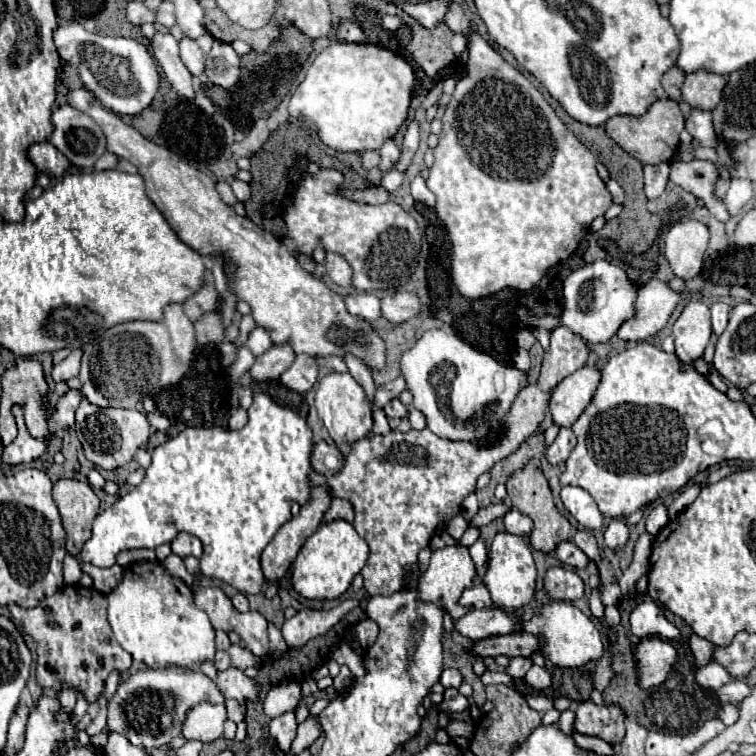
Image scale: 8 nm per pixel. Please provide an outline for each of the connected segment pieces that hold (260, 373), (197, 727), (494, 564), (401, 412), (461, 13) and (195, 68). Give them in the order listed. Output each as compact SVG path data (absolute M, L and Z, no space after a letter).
M287 344L273 346L271 350L255 358L253 380L259 380L259 382L277 380L289 368L293 358L295 358L295 352Z
M199 702L193 706L183 722L181 736L185 740L199 740L199 742L213 742L223 736L223 724L227 720L227 712L223 704Z
M497 532L489 548L487 572L483 576L483 584L487 586L493 604L507 608L507 610L517 610L517 608L531 604L535 598L535 576L537 576L535 562L525 540L517 534Z
M391 400L391 402L387 402L383 410L385 410L387 418L403 418L403 416L407 416L407 408L405 408L399 400Z
M451 2L449 12L445 16L445 24L451 28L451 32L465 34L469 28L469 14L457 2Z
M183 38L181 42L179 42L179 50L181 50L181 60L183 60L183 64L187 66L187 70L193 74L193 76L201 76L203 74L203 60L205 60L205 56L203 56L203 52L201 52L201 48L197 46L197 42L195 40L191 40L191 38Z

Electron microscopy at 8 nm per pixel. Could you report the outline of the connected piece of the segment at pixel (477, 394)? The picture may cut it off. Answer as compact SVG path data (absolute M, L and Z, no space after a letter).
M427 330L417 340L417 344L403 354L401 372L407 380L407 388L413 394L413 406L427 418L427 428L449 440L475 440L485 436L493 426L501 424L521 388L521 380L525 378L525 374L517 368L499 364L489 354L483 354L465 344L457 334L443 330Z

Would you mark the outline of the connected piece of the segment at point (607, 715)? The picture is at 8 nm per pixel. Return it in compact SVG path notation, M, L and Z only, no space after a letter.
M587 700L579 702L575 714L575 730L579 734L603 738L613 746L619 744L625 736L625 714L619 706L597 706Z

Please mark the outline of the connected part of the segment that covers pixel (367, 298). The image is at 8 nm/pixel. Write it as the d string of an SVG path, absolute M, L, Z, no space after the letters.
M353 292L345 296L345 306L353 316L361 316L365 320L377 320L381 316L379 298L371 292Z

